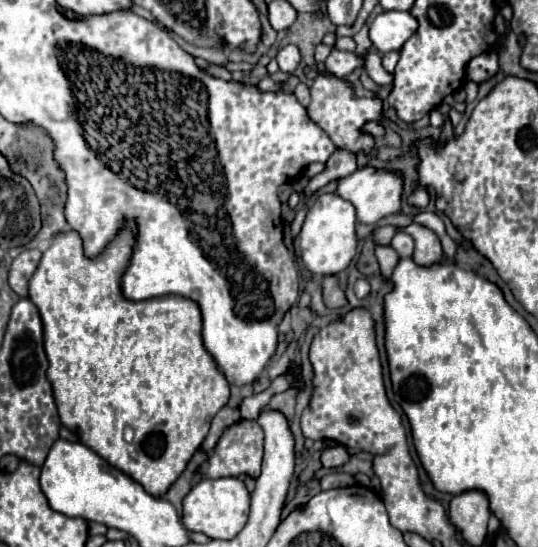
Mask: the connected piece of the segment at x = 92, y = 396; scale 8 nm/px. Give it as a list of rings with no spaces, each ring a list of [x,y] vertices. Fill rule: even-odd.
[[[126,220],[126,224],[120,228],[120,232],[110,240],[110,244],[104,248],[104,252],[100,252],[96,258],[86,258],[84,250],[82,250],[82,240],[78,236],[78,232],[68,230],[68,232],[58,232],[52,238],[50,248],[42,254],[42,260],[36,268],[36,272],[30,278],[30,288],[28,288],[28,298],[34,302],[34,306],[40,312],[42,324],[44,324],[44,350],[48,356],[48,380],[52,382],[52,390],[54,390],[54,400],[58,406],[58,414],[62,424],[72,430],[74,434],[78,434],[78,438],[82,440],[84,446],[88,446],[90,450],[94,450],[100,458],[104,458],[106,462],[110,462],[114,468],[122,470],[124,474],[132,476],[138,484],[142,484],[142,488],[146,488],[146,492],[150,496],[160,498],[170,486],[172,482],[182,474],[182,470],[186,468],[188,460],[192,458],[192,454],[200,448],[202,440],[208,434],[210,428],[210,420],[214,418],[214,414],[228,404],[230,398],[230,386],[226,382],[226,378],[222,376],[222,372],[218,370],[214,358],[206,352],[204,344],[202,344],[202,314],[200,308],[194,300],[184,298],[184,296],[160,296],[160,298],[148,298],[148,300],[140,300],[140,302],[132,302],[128,298],[124,298],[122,288],[120,288],[120,280],[122,274],[126,272],[128,264],[130,264],[130,256],[136,244],[136,232],[134,232],[134,222]],[[124,426],[132,426],[134,428],[134,440],[132,442],[124,442],[122,432]]]

